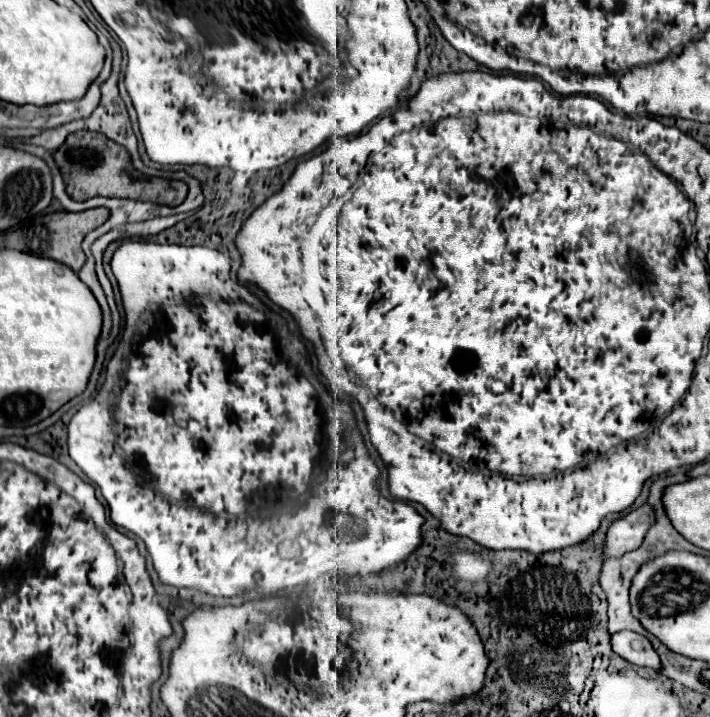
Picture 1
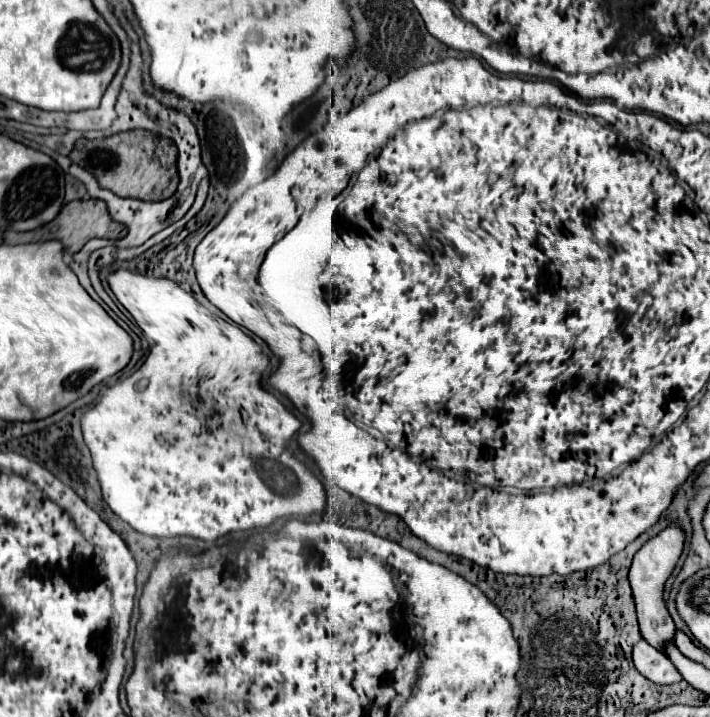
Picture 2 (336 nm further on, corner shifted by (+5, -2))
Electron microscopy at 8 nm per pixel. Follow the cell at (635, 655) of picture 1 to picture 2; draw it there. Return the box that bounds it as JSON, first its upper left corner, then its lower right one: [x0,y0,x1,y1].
[633,639,683,685]

